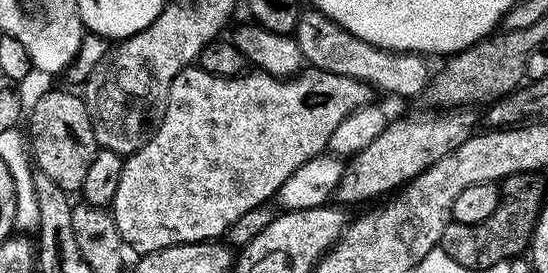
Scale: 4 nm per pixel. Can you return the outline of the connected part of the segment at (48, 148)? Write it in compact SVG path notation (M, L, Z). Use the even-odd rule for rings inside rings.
M48 92L45 96L40 96L36 100L36 105L31 105L30 111L26 116L26 124L28 120L28 130L26 129L27 139L30 141L31 159L34 161L35 167L42 173L46 174L46 178L51 178L53 182L58 182L58 186L62 186L62 190L69 194L79 193L82 182L86 182L86 173L90 171L90 162L94 162L94 154L98 150L98 145L95 140L94 126L91 125L91 116L87 112L87 106L83 95L72 92Z

